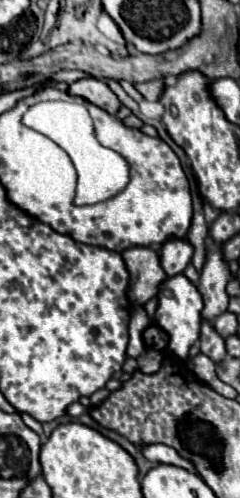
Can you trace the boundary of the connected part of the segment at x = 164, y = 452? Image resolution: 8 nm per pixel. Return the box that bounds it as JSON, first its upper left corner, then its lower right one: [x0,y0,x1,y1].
[140,443,196,471]

